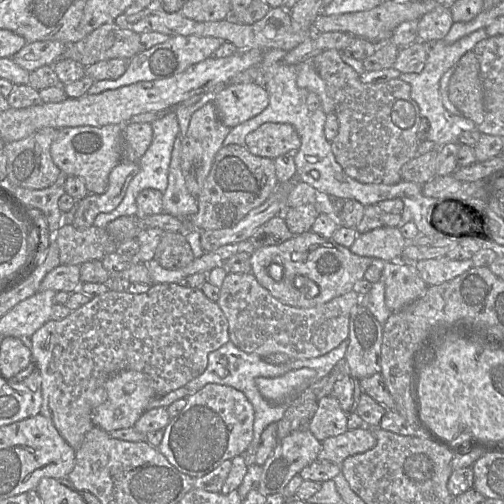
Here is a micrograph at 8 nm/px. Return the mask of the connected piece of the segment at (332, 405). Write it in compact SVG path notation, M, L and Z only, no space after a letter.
M332 395L321 398L309 423L309 431L322 442L347 430L347 413L341 408L338 400Z

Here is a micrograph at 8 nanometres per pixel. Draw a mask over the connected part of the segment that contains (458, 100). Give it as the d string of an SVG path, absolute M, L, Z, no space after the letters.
M469 51L452 68L447 86L448 98L464 118L478 126L484 119L479 61L474 52Z

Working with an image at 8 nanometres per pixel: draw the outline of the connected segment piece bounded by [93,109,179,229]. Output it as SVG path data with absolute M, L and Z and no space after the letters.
M174 109L168 110L160 119L151 123L153 130L152 142L145 154L138 161L139 171L130 181L125 196L120 204L109 213L100 213L96 216L93 226L106 228L107 224L118 217L138 214L136 198L138 194L148 188L157 189L164 193L168 186L168 170L174 141L179 134L179 124Z

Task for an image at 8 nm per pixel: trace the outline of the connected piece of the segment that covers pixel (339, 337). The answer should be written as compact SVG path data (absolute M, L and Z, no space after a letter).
M228 273L219 288L217 303L228 321L230 341L240 350L254 353L260 357L283 353L291 359L310 359L322 356L349 336L349 317L351 310L358 304L358 294L351 290L331 301L312 308L299 308L283 304L263 288L254 275L250 273Z

